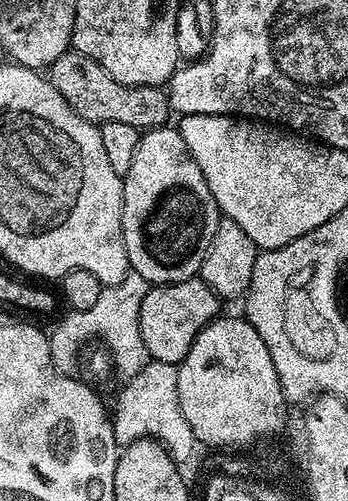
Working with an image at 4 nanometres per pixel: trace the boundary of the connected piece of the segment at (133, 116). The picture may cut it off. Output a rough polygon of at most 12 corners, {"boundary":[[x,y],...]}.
{"boundary":[[63,53],[47,69],[89,123],[144,133],[170,122],[160,87],[115,81],[91,57]]}

